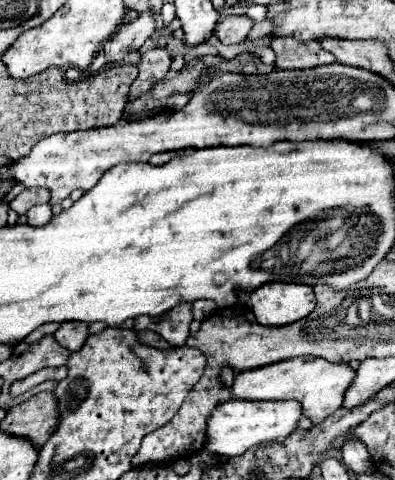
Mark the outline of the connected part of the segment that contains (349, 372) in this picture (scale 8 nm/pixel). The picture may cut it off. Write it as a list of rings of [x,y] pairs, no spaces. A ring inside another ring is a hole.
[[[296,357],[268,367],[258,367],[252,371],[242,371],[236,375],[232,385],[232,397],[236,399],[296,399],[302,405],[302,413],[312,421],[312,425],[322,423],[336,409],[342,407],[348,387],[354,383],[356,371],[348,363],[330,363],[320,357]]]

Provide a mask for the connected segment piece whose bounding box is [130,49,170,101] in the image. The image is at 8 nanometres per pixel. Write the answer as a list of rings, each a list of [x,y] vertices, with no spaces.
[[[152,49],[140,57],[138,67],[140,67],[140,75],[130,87],[130,101],[146,93],[154,83],[158,83],[168,73],[170,59],[164,59],[164,49]]]

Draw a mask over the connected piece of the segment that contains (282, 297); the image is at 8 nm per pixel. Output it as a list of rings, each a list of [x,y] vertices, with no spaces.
[[[266,283],[252,291],[248,305],[260,325],[282,327],[310,315],[316,307],[316,297],[310,285]]]

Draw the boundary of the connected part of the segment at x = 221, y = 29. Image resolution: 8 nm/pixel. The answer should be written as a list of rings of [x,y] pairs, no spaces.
[[[226,17],[216,25],[216,37],[222,45],[234,45],[246,41],[248,31],[252,29],[254,21],[248,17]]]

